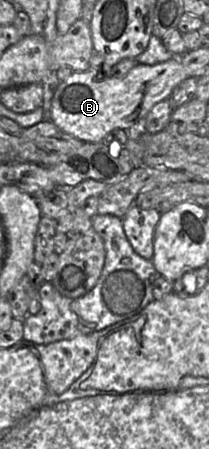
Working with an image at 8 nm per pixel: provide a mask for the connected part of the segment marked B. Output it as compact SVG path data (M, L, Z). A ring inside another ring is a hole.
M181 57L155 65L137 64L124 77L104 76L96 70L74 71L67 79L60 82L52 98L47 119L64 133L84 142L102 142L103 138L116 129L128 130L144 119L152 107L158 102L168 99L174 88L188 78L181 63Z

